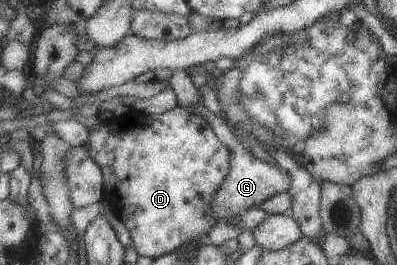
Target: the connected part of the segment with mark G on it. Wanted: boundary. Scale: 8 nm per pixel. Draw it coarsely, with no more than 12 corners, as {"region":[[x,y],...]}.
{"region":[[205,117],[231,151],[229,175],[212,202],[227,223],[267,198],[288,191],[292,177],[255,157],[226,122]]}

